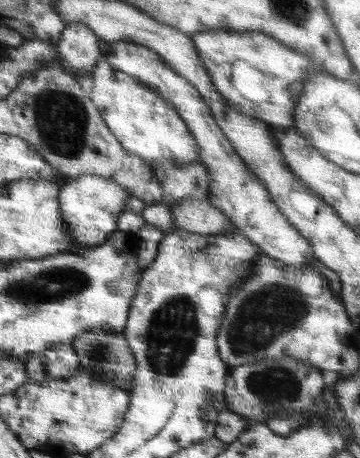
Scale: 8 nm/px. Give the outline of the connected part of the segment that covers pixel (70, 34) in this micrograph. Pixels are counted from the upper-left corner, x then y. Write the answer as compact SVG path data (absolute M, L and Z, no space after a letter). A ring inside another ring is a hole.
M84 22L67 24L55 45L60 60L75 79L93 76L101 48L97 35Z

